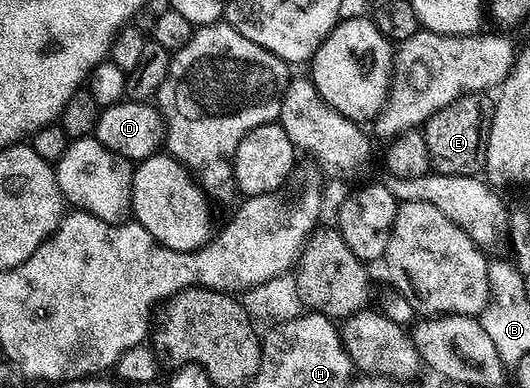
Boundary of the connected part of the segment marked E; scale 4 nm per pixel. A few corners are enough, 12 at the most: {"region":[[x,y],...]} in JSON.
{"region":[[460,95],[423,124],[432,170],[477,175],[493,103]]}

